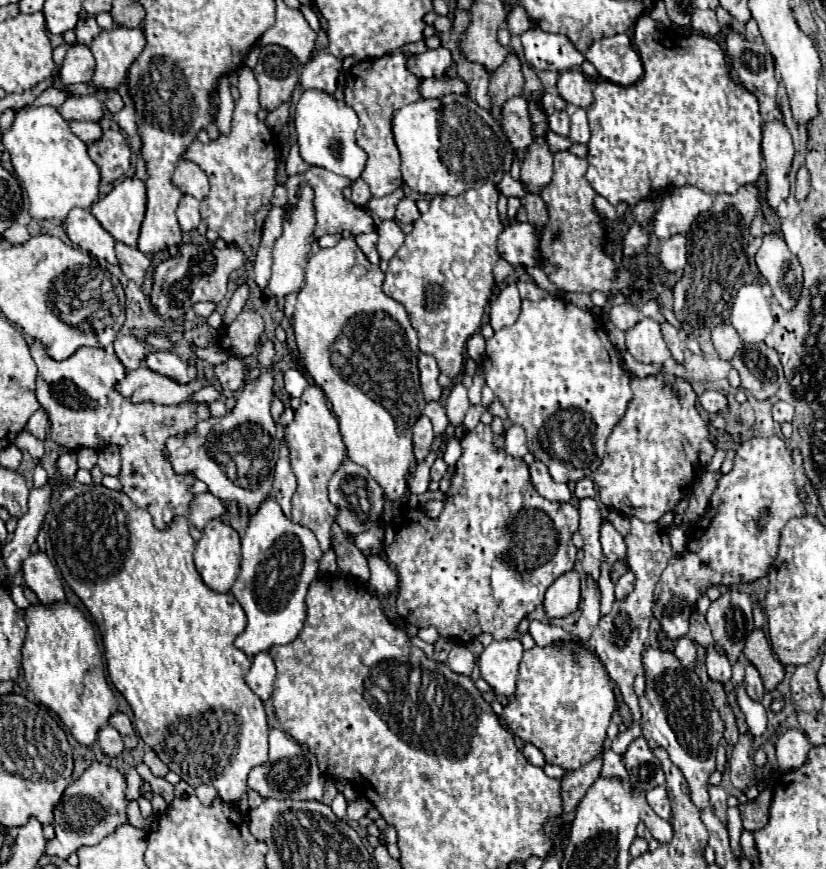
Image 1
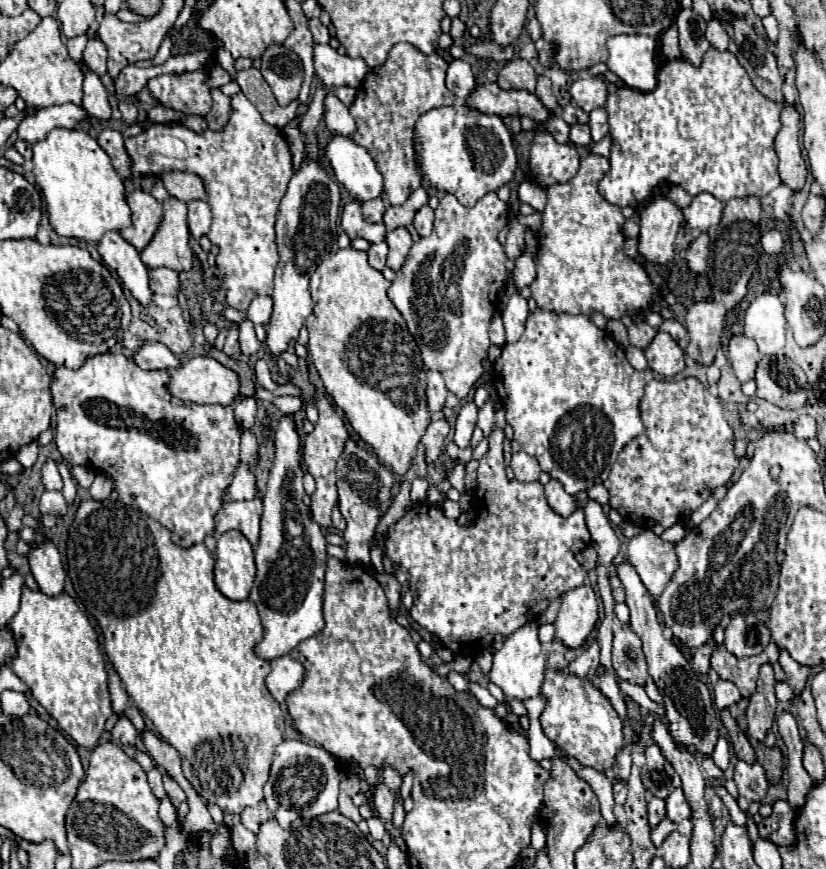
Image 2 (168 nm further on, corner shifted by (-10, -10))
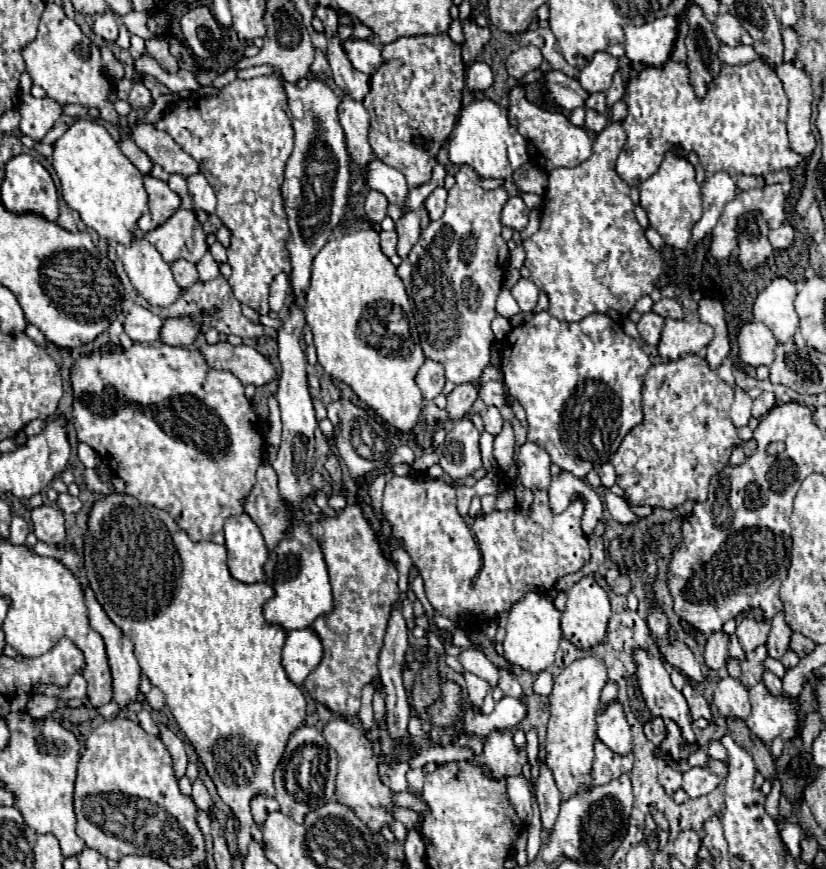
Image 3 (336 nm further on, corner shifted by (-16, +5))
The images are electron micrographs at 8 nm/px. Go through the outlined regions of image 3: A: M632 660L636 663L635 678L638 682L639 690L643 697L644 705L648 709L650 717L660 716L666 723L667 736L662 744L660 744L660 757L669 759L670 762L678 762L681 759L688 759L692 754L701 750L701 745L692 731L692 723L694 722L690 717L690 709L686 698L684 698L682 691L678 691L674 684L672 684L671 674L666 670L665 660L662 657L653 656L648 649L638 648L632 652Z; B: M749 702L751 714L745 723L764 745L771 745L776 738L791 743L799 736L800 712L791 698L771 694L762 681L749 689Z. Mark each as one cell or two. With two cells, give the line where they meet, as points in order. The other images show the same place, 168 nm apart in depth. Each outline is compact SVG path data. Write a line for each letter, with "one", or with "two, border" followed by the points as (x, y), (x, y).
A: two, border (664, 719), (666, 717), (670, 718), (677, 725), (683, 739), (687, 743), (696, 743)
B: one

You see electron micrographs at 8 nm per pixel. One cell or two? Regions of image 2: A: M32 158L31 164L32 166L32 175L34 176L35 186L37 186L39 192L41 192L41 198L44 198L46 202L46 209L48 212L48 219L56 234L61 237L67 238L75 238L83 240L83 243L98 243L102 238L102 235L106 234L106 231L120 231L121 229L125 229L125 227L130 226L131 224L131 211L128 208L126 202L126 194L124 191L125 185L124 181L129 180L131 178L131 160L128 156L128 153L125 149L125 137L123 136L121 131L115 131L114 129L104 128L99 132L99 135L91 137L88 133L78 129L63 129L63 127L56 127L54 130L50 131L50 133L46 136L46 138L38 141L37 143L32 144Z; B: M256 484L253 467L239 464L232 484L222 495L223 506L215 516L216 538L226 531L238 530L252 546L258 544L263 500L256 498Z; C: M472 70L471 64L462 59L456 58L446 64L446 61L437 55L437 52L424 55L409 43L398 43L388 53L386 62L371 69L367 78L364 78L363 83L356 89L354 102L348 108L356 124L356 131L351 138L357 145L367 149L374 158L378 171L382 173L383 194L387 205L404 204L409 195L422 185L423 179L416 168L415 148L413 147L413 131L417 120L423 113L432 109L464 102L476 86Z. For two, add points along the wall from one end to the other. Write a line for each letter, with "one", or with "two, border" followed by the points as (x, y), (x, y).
A: two, border (95, 138), (97, 144), (105, 152), (111, 165), (123, 181)
B: two, border (255, 498), (226, 501), (223, 504)
C: two, border (448, 64), (445, 70), (444, 84), (458, 101)

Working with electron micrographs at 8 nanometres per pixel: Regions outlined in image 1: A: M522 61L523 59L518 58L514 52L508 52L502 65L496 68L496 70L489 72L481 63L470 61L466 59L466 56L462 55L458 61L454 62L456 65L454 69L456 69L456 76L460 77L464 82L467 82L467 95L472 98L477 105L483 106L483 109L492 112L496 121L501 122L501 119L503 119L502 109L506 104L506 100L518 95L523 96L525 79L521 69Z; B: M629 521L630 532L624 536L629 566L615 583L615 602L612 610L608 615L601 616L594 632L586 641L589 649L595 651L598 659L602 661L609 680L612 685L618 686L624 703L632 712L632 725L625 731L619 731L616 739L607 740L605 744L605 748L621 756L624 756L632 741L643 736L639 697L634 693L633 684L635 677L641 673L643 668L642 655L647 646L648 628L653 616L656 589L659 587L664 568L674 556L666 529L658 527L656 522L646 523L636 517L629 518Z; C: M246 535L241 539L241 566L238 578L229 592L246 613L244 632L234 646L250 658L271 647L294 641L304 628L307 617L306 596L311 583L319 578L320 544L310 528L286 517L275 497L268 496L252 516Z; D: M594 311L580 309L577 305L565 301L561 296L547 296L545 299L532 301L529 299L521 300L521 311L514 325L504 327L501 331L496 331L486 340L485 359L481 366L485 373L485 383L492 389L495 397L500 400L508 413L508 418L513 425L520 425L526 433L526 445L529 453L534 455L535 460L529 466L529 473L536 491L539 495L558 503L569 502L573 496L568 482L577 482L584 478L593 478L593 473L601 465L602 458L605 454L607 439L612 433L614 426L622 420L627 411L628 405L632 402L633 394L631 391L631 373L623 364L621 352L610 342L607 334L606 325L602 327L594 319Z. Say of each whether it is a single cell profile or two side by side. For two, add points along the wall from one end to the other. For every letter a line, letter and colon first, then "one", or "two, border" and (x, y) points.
A: two, border (490, 72), (487, 88), (489, 110)
B: two, border (628, 566), (634, 575), (633, 588), (622, 600), (615, 600)
C: one
D: two, border (535, 460), (539, 460), (555, 480), (566, 484)

